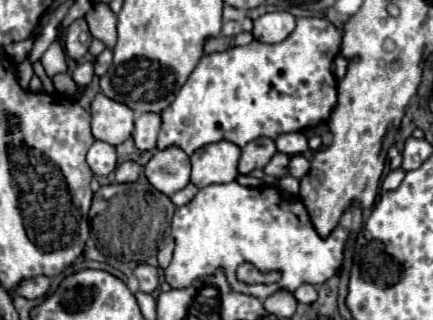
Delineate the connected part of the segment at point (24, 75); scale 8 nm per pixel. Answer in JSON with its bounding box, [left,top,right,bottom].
[18,59,34,89]

